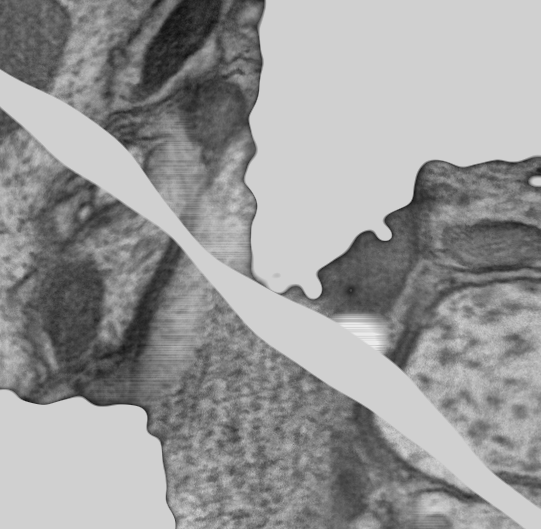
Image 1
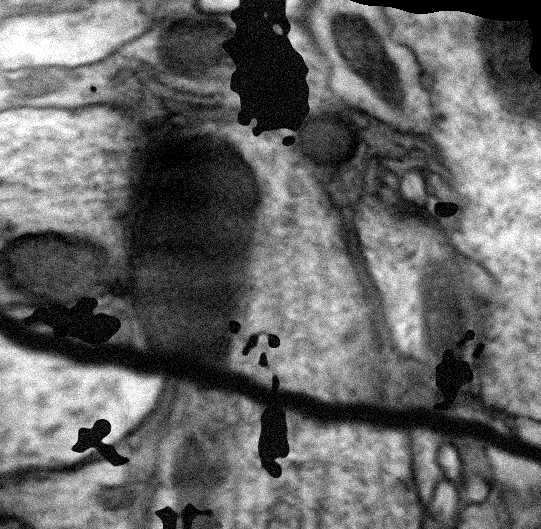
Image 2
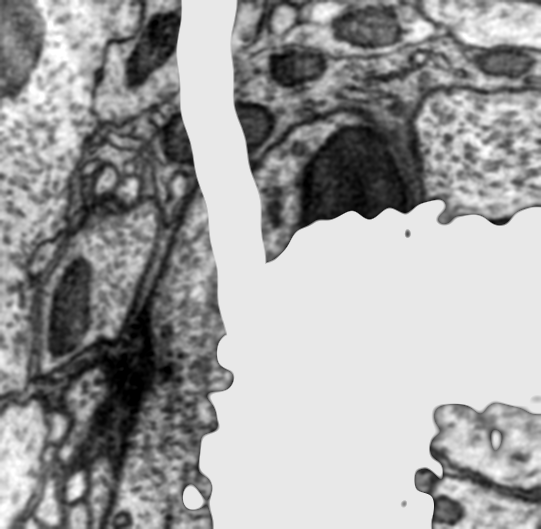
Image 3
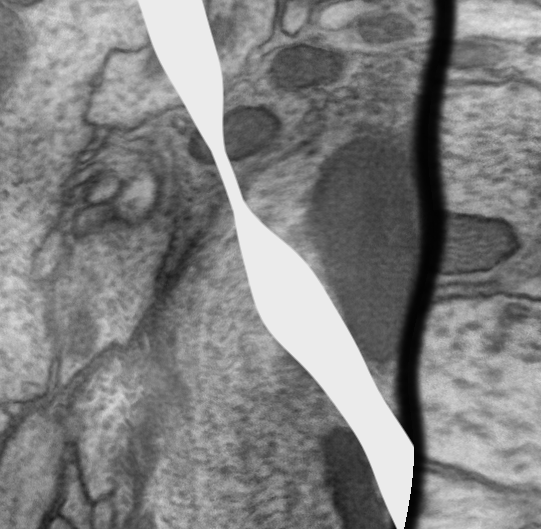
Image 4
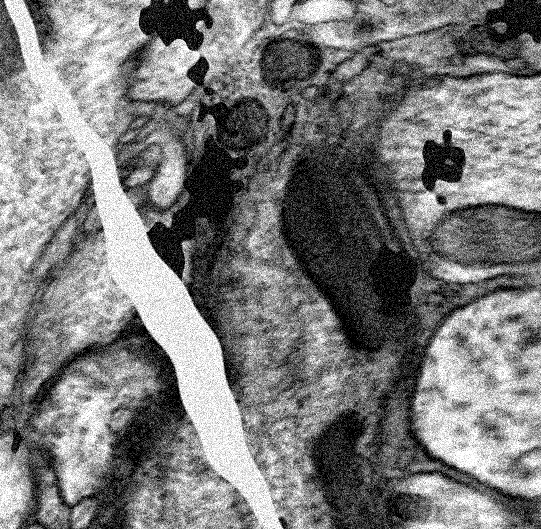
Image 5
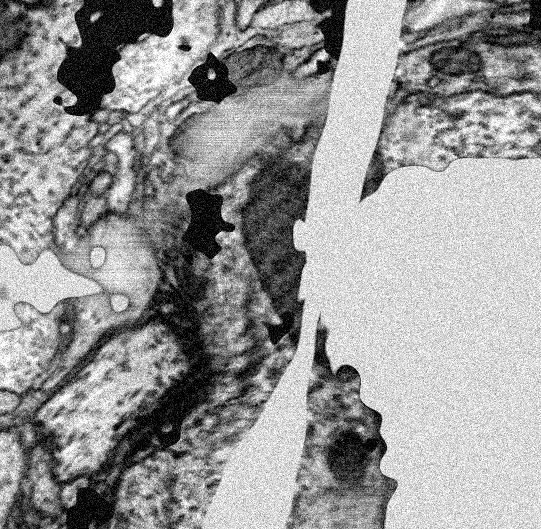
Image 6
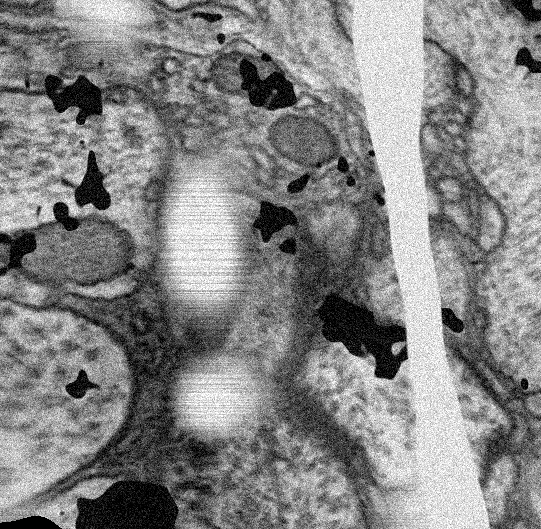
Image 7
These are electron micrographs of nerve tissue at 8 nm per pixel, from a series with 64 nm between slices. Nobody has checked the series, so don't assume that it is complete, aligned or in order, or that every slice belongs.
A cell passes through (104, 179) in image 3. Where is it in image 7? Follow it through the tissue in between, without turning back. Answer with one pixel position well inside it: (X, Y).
(450, 188)

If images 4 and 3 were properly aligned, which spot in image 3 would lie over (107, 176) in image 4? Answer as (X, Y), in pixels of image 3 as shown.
(108, 169)

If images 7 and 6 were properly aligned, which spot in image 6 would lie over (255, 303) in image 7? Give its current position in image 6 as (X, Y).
(256, 300)

